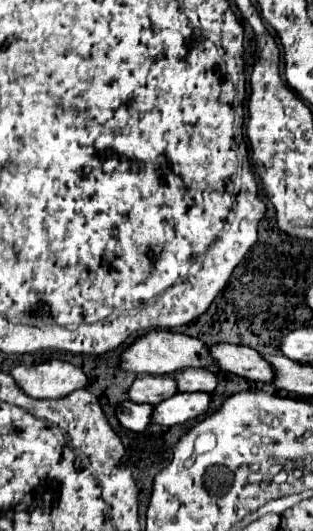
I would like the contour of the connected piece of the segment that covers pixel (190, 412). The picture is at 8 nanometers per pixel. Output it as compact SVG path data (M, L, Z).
M177 392L175 396L163 400L155 406L151 416L153 424L175 426L205 416L211 406L211 396L207 392Z

